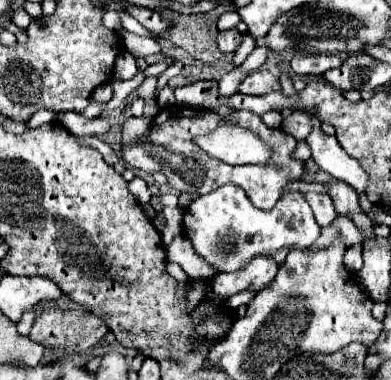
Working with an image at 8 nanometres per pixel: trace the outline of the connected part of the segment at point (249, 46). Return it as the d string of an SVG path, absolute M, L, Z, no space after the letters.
M244 33L244 37L242 37L242 43L238 45L238 49L236 49L236 55L234 55L234 65L240 65L252 51L254 51L254 47L256 47L256 39L252 37L252 35L248 35L248 33Z

